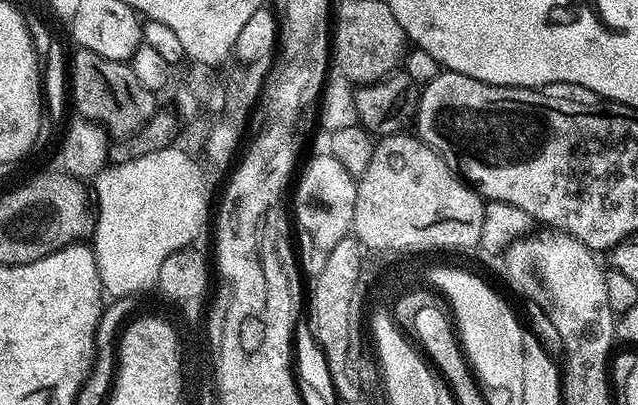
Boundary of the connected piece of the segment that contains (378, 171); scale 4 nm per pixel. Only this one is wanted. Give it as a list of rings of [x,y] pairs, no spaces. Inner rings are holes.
[[[392,134],[390,136],[382,137],[376,143],[373,150],[373,162],[369,162],[369,170],[365,170],[365,174],[358,177],[357,187],[359,190],[359,197],[357,198],[357,205],[359,209],[355,211],[355,218],[358,221],[359,233],[365,240],[370,241],[370,244],[375,245],[391,245],[391,247],[410,247],[425,244],[449,244],[451,243],[456,250],[463,250],[463,248],[470,248],[475,250],[479,248],[476,237],[479,234],[479,220],[483,217],[484,199],[459,175],[458,171],[452,165],[445,163],[437,153],[425,143],[420,140],[418,135],[410,134],[411,136],[403,136],[404,134]]]

